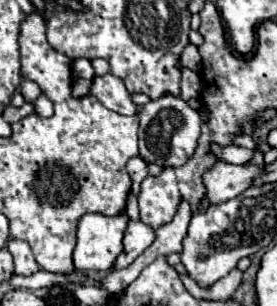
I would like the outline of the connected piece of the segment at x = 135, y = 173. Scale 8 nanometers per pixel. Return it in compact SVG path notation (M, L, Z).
M134 156L128 160L128 174L132 178L132 192L138 194L140 192L140 182L148 176L148 168L146 162L140 156Z

